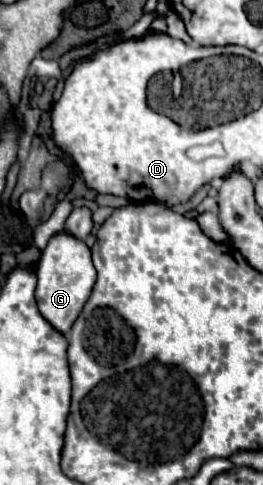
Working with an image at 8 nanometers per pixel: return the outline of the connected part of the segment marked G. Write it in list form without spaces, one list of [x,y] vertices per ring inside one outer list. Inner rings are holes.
[[[59,231],[49,239],[47,247],[41,253],[41,259],[37,263],[37,279],[39,281],[35,289],[35,299],[39,311],[57,331],[65,335],[71,329],[73,321],[79,317],[97,279],[95,267],[91,263],[91,249],[87,247],[85,241],[65,231]]]

